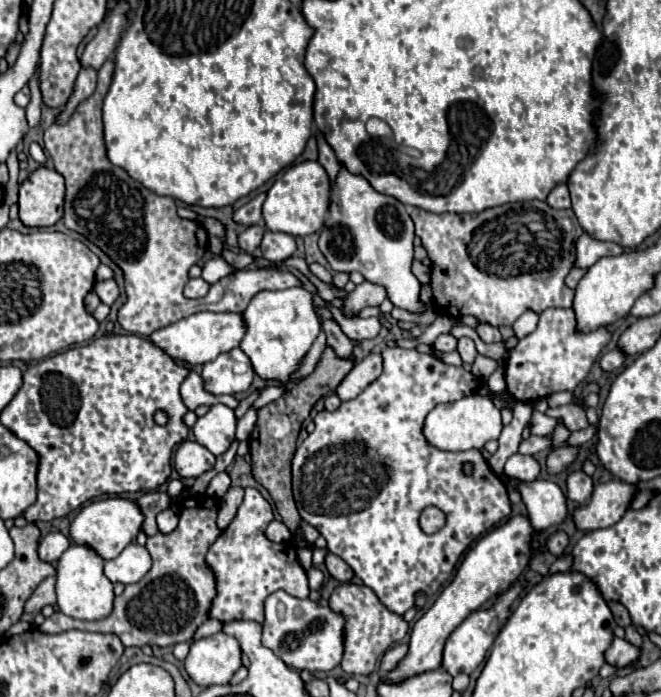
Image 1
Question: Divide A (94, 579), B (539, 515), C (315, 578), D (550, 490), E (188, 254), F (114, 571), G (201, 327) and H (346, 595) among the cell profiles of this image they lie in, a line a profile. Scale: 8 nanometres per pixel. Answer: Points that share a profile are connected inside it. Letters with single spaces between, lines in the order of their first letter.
A
B D
C
E
F
G
H

